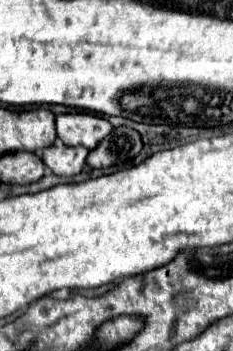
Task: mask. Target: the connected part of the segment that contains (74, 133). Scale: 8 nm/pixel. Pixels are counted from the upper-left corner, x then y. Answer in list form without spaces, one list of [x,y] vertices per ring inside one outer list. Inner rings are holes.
[[[89,112],[57,116],[57,136],[67,146],[85,146],[93,150],[111,130],[113,126],[105,118]]]

